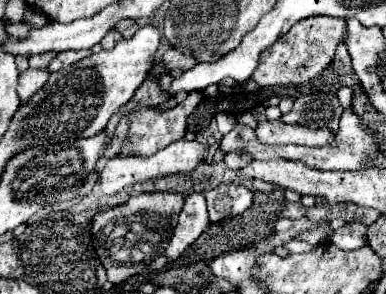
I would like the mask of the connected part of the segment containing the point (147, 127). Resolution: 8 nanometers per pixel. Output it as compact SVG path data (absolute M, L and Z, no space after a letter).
M190 92L182 104L166 112L160 112L156 106L146 106L134 112L130 118L130 132L126 136L128 146L122 150L122 154L150 156L160 148L184 138L186 118L200 102L200 94L202 92Z

